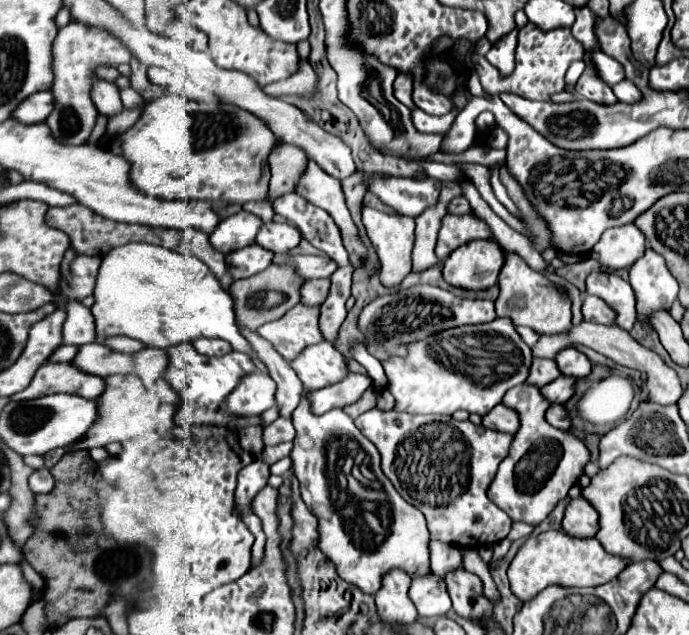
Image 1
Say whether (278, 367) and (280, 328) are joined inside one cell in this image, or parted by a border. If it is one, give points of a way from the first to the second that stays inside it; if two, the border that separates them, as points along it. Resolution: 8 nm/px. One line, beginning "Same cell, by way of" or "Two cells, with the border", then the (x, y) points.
Two cells, with the border (256, 331), (259, 337), (270, 341), (271, 345), (274, 345), (275, 351), (283, 359), (290, 362)

